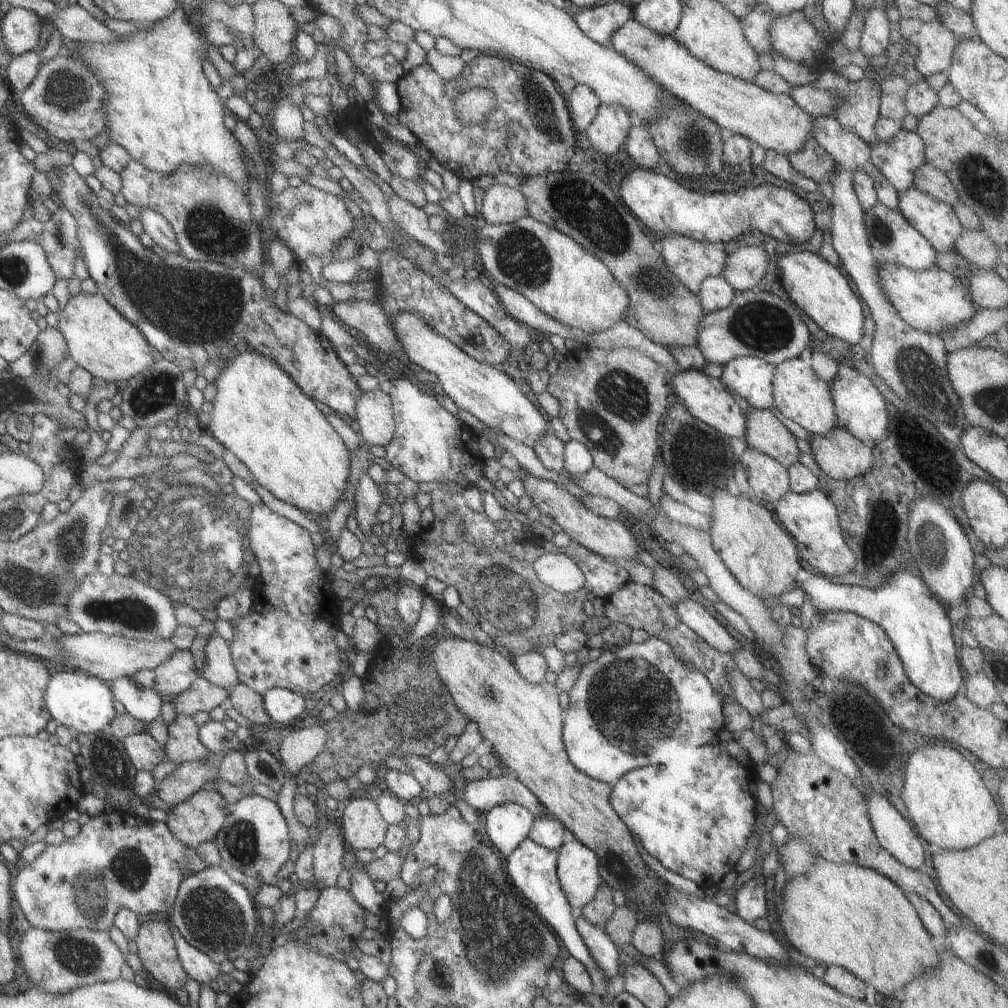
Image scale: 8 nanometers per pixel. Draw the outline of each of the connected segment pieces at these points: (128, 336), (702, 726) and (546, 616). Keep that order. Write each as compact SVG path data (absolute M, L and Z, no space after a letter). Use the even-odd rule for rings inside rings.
M81 293L72 296L58 312L57 330L67 345L74 364L84 368L95 379L124 385L130 378L145 372L160 358L144 334L119 314L100 294Z
M654 636L640 644L605 646L594 662L582 666L569 696L570 706L562 714L566 755L580 773L610 786L637 767L680 762L683 757L690 757L711 744L714 736L725 729L724 704L706 676L692 664L682 661L670 644Z
M420 483L418 489L419 493L427 492L432 500L454 500L452 512L463 523L466 538L452 544L445 542L445 522L436 520L427 528L422 528L418 534L410 536L411 558L422 564L428 577L442 581L460 593L464 606L460 606L456 613L464 618L464 622L476 622L484 634L496 638L496 646L491 646L499 648L508 657L531 651L540 652L542 648L554 645L556 638L567 631L581 630L589 619L583 608L588 593L593 592L596 597L605 600L630 581L628 568L610 563L608 559L592 553L575 541L571 541L566 548L558 548L552 541L530 534L522 542L506 544L498 523L486 516L481 492L475 486L466 490L454 490L440 483ZM479 541L487 549L485 552L478 553L474 549L473 544ZM549 553L564 554L580 568L585 577L582 590L572 594L558 593L538 580L533 563Z

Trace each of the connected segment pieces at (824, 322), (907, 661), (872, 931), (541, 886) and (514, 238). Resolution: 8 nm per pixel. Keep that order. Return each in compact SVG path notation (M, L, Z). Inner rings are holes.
M801 247L780 254L776 266L780 270L782 286L788 293L789 301L800 313L808 314L830 336L848 344L860 342L860 338L864 336L864 310L860 298L856 296L844 274L828 261Z
M900 570L890 582L874 590L836 585L831 578L817 574L800 574L795 584L804 591L805 600L810 600L817 612L853 613L880 626L892 642L909 682L925 696L937 702L949 702L964 686L966 677L962 676L956 657L948 612L924 585L918 570Z
M816 857L807 871L787 876L782 900L779 902L777 899L776 905L782 932L798 952L814 958L825 967L836 965L849 970L883 997L892 998L892 994L904 990L912 978L924 974L924 970L936 970L936 966L940 966L936 950L940 943L922 926L918 912L906 894L888 878L867 867Z
M527 837L508 857L506 857L506 864L504 864L503 870L509 882L533 905L535 912L540 918L548 922L548 924L554 928L570 955L586 966L593 984L603 989L605 994L605 989L609 981L606 981L603 975L597 970L594 960L592 960L591 955L588 953L588 948L580 939L580 934L577 934L570 904L568 904L565 898L556 875L557 857L557 850L546 849L545 847L539 846Z
M529 215L507 224L486 224L478 233L478 256L482 268L478 271L491 285L500 284L524 296L540 312L567 328L596 333L624 319L627 295L612 277L610 270L566 234L533 220Z

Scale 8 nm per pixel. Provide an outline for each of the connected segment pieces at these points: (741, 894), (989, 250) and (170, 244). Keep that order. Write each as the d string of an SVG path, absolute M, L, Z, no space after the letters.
M762 875L748 880L737 890L733 904L736 904L736 914L748 924L760 917L767 916L765 878Z
M963 229L953 248L954 252L960 254L976 268L995 270L995 266L999 263L999 248L991 238L988 238L988 235L982 229Z
M138 207L137 220L142 225L144 233L147 234L155 244L160 245L167 253L179 254L179 247L176 243L172 228L164 216L147 207Z

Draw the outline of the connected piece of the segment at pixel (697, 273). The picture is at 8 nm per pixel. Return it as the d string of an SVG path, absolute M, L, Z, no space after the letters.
M679 235L656 238L655 243L666 267L696 294L706 278L721 274L728 258L722 245Z

